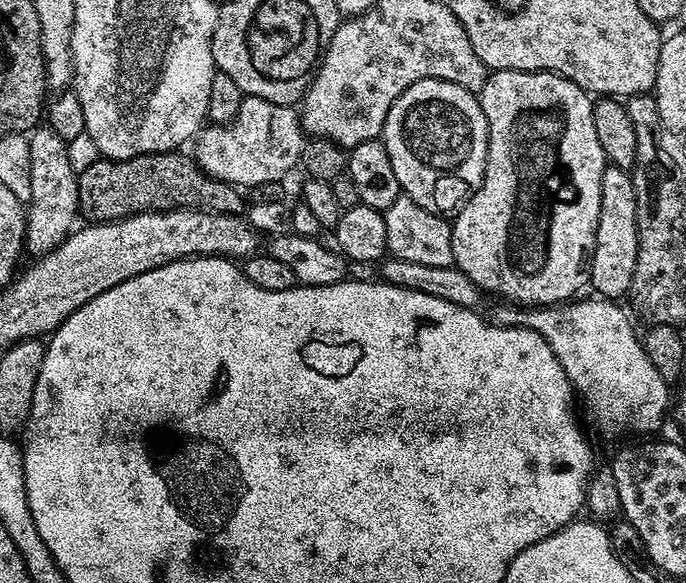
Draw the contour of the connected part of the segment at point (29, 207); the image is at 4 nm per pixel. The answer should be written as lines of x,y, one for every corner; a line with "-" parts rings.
37,127
31,133
29,148
31,195
26,204
28,229
24,235
24,246
29,257
39,258
55,250
77,223
75,220
78,220
80,210
78,174
70,166
67,143
58,138
51,128

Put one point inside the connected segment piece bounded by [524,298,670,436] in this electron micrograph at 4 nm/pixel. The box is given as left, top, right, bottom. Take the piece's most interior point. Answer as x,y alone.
594,340

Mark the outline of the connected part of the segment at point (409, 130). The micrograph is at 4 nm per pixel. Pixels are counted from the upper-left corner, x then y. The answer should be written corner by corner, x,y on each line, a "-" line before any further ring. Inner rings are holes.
423,80
410,86
390,106
382,139
394,165
394,174
398,174
401,193
414,198
426,210
455,213
482,186
488,161
488,123
479,99
462,86
445,80

